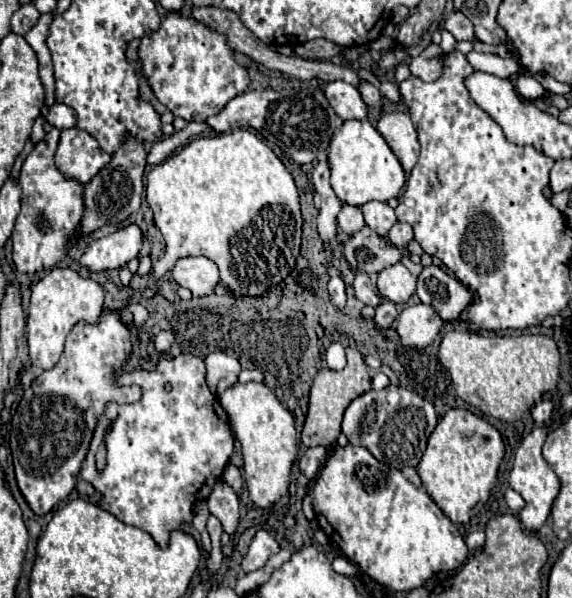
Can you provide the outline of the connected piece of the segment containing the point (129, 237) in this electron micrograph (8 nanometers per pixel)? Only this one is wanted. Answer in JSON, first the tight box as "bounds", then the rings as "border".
{"bounds":[79,225,143,273],"border":[[[137,225],[123,227],[107,237],[91,241],[79,257],[79,265],[91,273],[121,269],[127,265],[127,261],[139,255],[141,241],[143,235]]]}

